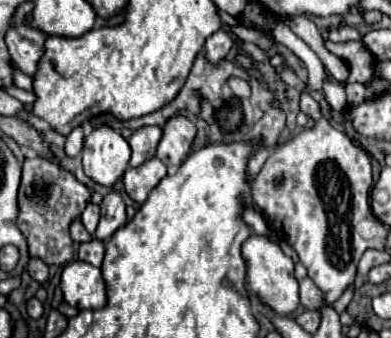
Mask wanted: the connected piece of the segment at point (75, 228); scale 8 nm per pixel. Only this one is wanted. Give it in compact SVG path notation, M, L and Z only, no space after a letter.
M76 217L76 219L70 223L70 235L72 235L72 239L78 241L78 243L84 243L84 241L90 241L90 239L92 239L92 235L84 229L80 217Z

